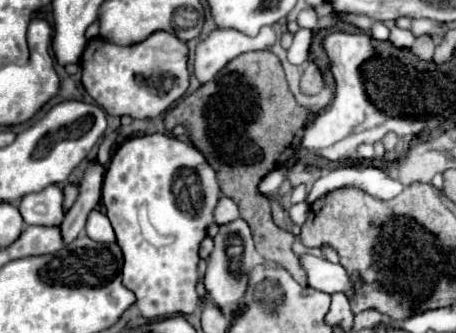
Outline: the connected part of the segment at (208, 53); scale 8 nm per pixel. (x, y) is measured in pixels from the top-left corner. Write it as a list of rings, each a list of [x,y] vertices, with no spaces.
[[[263,27],[255,37],[247,37],[235,29],[217,29],[211,31],[195,49],[193,73],[199,83],[211,81],[231,59],[247,51],[269,49],[279,39],[273,27]]]

